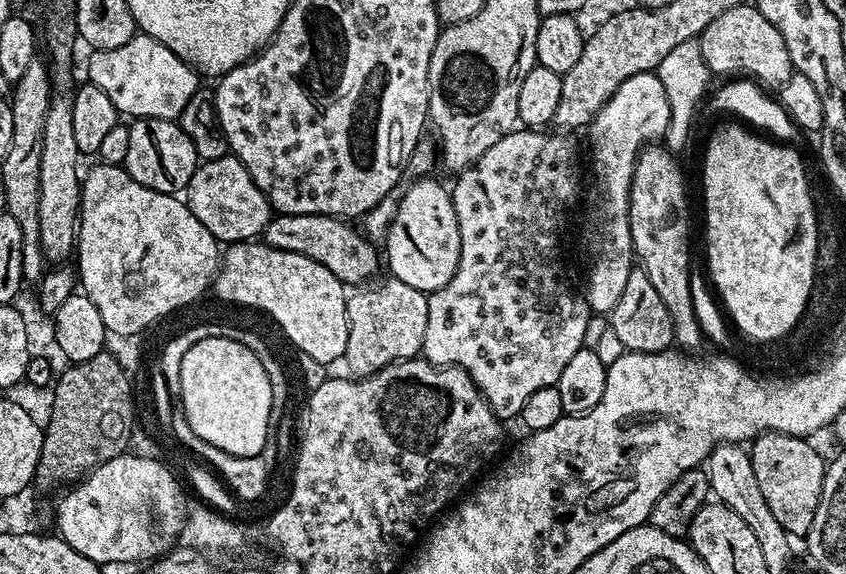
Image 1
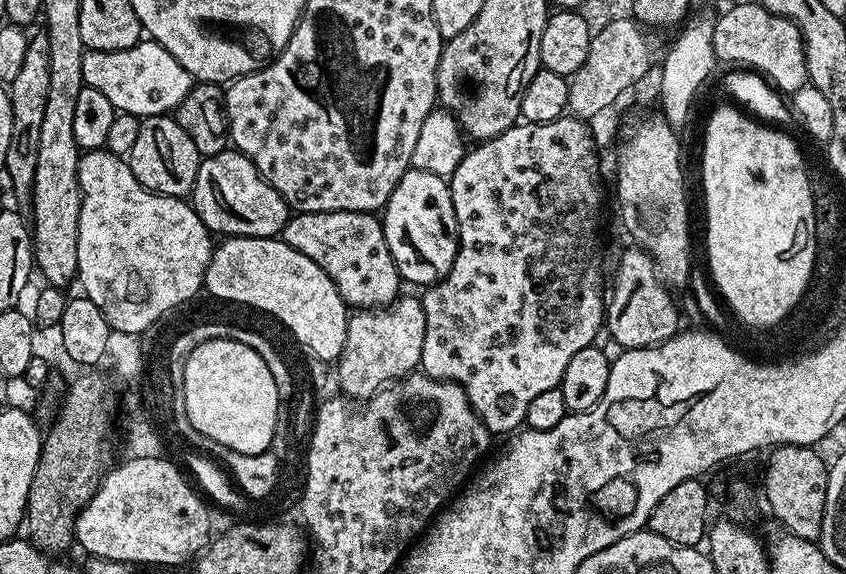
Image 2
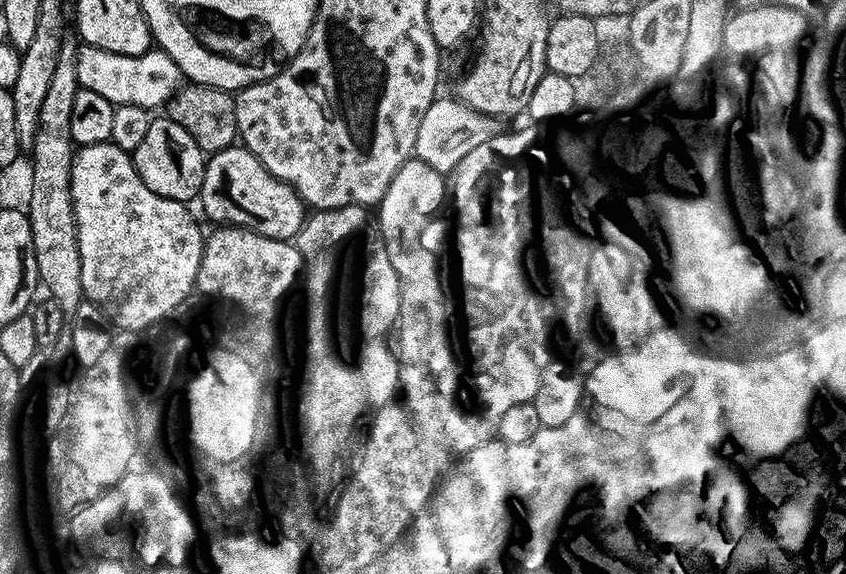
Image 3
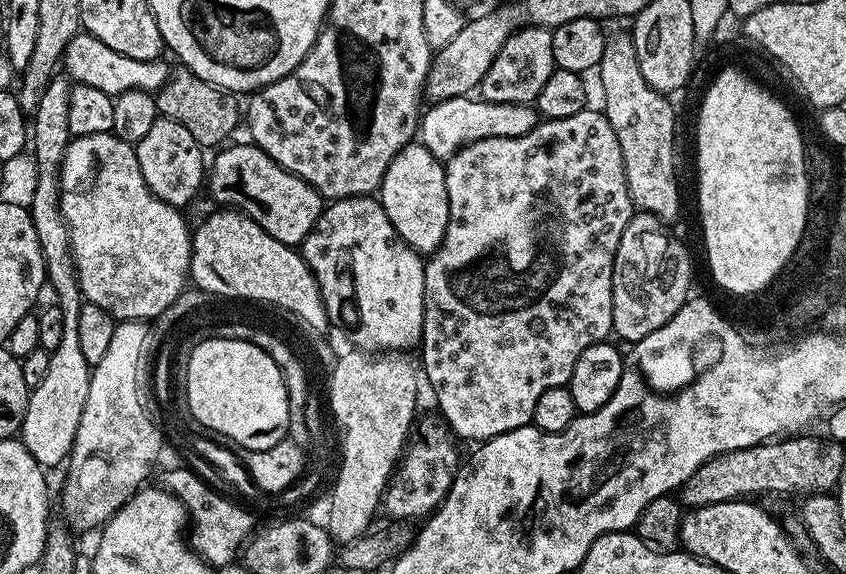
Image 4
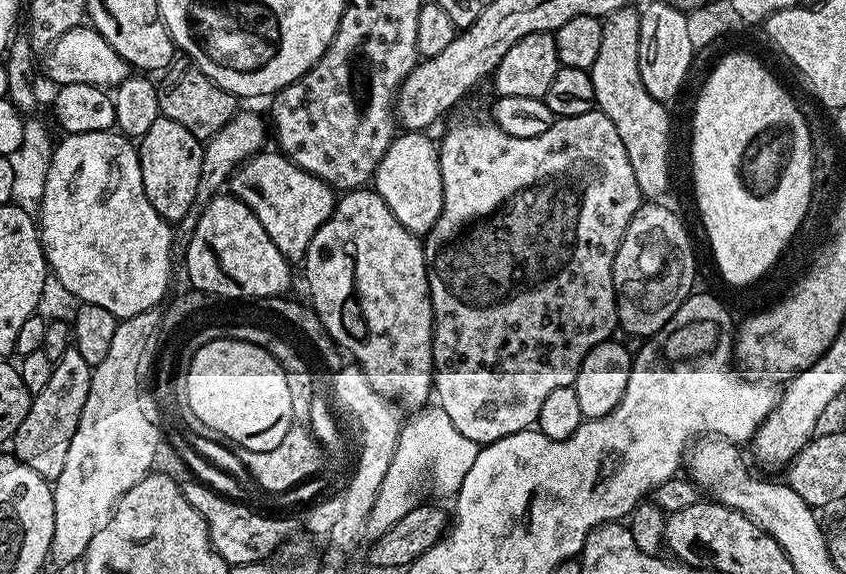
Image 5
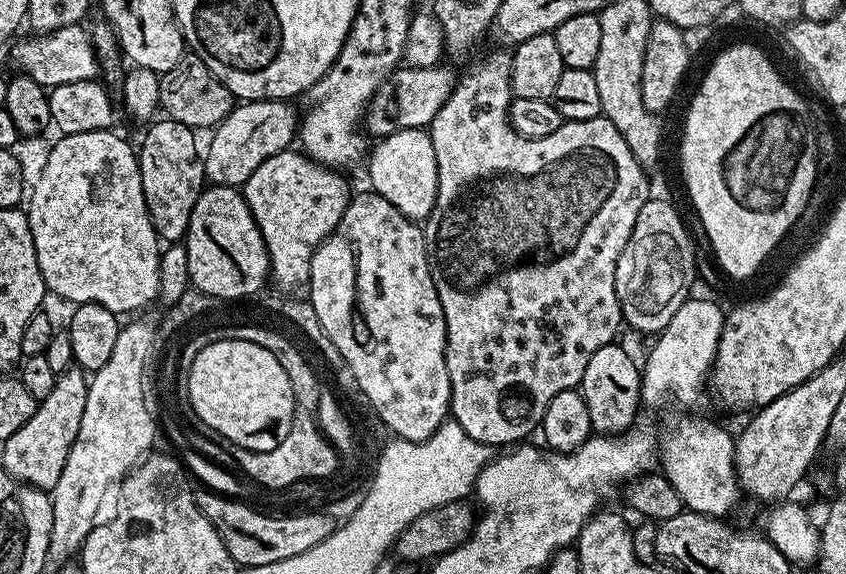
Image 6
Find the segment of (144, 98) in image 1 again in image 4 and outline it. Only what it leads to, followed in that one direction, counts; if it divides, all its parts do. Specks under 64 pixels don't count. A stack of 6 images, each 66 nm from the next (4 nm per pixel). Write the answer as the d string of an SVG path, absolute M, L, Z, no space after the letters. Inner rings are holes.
M81 34L75 36L66 46L62 68L73 85L94 86L94 90L102 90L102 94L115 98L121 96L126 90L142 90L153 94L157 92L168 81L170 75L170 68L167 68L164 63L163 59L126 58L126 54L118 54L118 50L110 50L106 42Z

